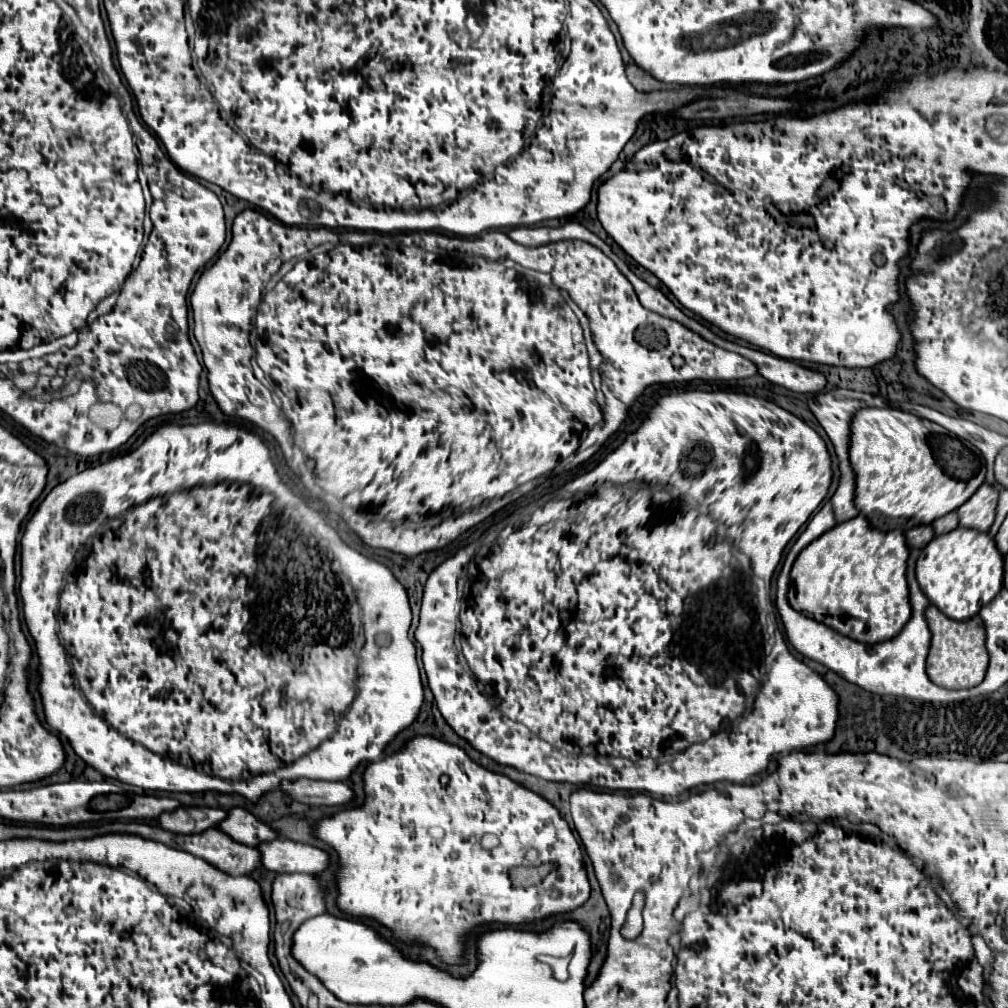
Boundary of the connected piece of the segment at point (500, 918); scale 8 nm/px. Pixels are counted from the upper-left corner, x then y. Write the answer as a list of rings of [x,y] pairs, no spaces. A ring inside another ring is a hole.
[[[416,737],[412,739],[400,753],[382,757],[374,763],[368,765],[366,773],[364,773],[364,791],[366,791],[366,803],[362,807],[356,809],[346,809],[340,811],[336,815],[332,815],[330,819],[324,819],[316,825],[316,835],[326,841],[328,845],[332,845],[340,857],[340,871],[338,871],[338,889],[340,889],[340,897],[338,897],[338,907],[354,917],[372,917],[376,921],[380,921],[382,925],[390,927],[402,941],[412,943],[412,941],[424,941],[428,945],[432,945],[440,959],[448,965],[458,965],[462,963],[462,949],[464,949],[464,937],[480,923],[508,923],[508,925],[520,925],[520,923],[530,923],[548,915],[556,915],[556,913],[566,913],[566,911],[574,911],[576,907],[580,907],[588,897],[590,897],[590,883],[586,879],[586,869],[582,863],[582,851],[580,845],[576,841],[576,837],[572,835],[568,823],[560,817],[558,809],[552,807],[546,799],[542,799],[540,795],[532,793],[530,789],[520,787],[518,783],[510,781],[504,775],[498,773],[490,773],[488,769],[480,767],[478,763],[474,763],[462,749],[454,747],[454,745],[446,745],[438,739],[432,737]],[[442,779],[448,779],[446,783],[442,783]],[[482,835],[496,835],[498,837],[498,845],[490,851],[484,851],[480,847],[480,839]],[[516,867],[540,867],[544,869],[544,877],[542,881],[538,881],[532,887],[526,889],[518,889],[512,883],[510,871]]]

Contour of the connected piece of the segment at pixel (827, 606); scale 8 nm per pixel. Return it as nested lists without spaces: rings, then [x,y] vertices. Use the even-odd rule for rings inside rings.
[[[866,517],[844,521],[812,541],[794,561],[790,573],[790,605],[834,631],[876,645],[894,639],[910,619],[906,565],[910,551],[902,531],[878,531]]]

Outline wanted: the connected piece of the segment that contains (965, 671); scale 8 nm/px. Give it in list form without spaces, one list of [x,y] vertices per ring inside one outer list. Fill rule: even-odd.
[[[934,605],[926,609],[926,621],[932,631],[932,645],[926,661],[928,677],[946,689],[970,689],[980,685],[980,681],[986,677],[988,667],[984,621],[980,621],[978,615],[968,621],[954,621],[950,617],[944,617],[944,613],[940,613]]]

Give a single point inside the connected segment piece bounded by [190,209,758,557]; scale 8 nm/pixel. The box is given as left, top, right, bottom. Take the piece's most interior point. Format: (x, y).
(396, 389)

